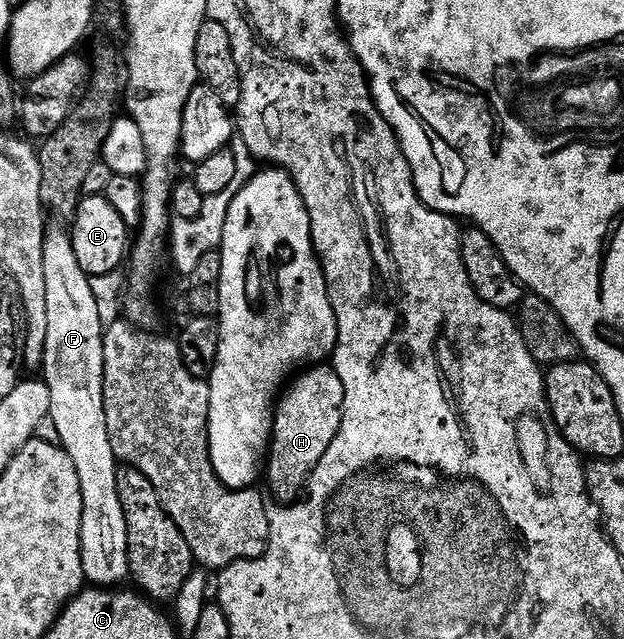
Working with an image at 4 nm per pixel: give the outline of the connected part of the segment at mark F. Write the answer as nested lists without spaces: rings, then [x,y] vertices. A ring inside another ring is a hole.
[[[50,220],[45,226],[43,243],[43,268],[47,278],[47,347],[43,380],[51,391],[49,421],[59,431],[60,446],[75,463],[75,475],[79,475],[79,491],[83,491],[83,519],[81,520],[81,558],[83,575],[93,587],[121,587],[130,580],[129,548],[127,547],[127,515],[123,515],[123,503],[119,503],[117,474],[119,462],[111,451],[111,435],[107,435],[107,411],[103,399],[103,339],[106,329],[100,323],[99,306],[91,291],[90,277],[79,267],[75,259],[73,234],[68,224]]]

